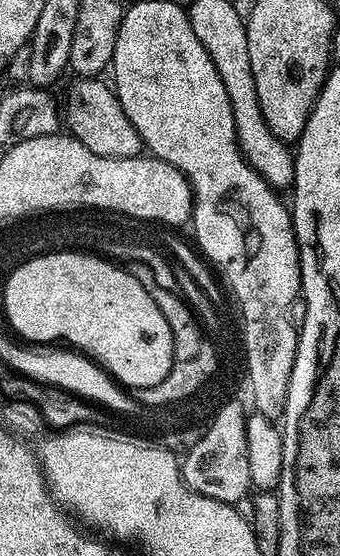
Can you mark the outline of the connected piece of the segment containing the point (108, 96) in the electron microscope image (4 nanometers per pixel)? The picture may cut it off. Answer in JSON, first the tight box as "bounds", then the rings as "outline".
{"bounds":[62,78,142,158],"outline":[[[76,78],[68,88],[68,105],[63,105],[62,116],[70,127],[71,135],[99,156],[106,158],[130,158],[142,152],[138,130],[126,118],[126,110],[118,102],[115,91],[100,78]]]}

